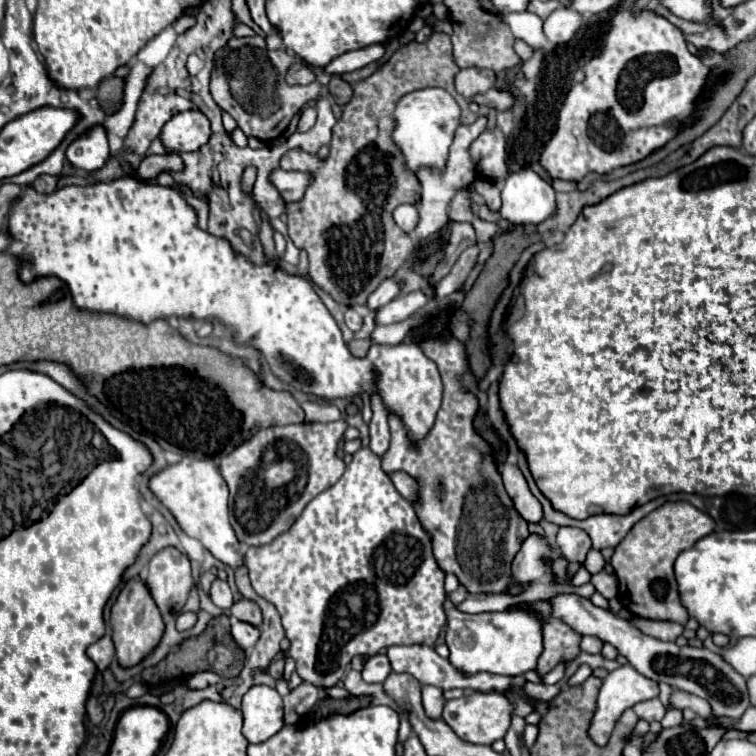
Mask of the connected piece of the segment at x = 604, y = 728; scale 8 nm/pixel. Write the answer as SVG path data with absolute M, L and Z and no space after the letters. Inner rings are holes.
M625 664L625 666L619 666L617 670L609 672L607 678L603 680L603 686L601 686L601 692L599 692L599 698L597 698L597 708L595 708L595 714L591 718L591 726L589 726L589 736L591 740L597 744L597 746L603 746L607 744L619 716L627 710L627 708L633 708L635 704L643 702L643 700L651 700L651 698L657 698L659 696L659 686L655 680L651 678L645 678L643 674L639 674L635 668L631 668L631 664Z

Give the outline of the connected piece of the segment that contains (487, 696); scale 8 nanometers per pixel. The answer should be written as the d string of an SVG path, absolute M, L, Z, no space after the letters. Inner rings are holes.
M473 692L457 700L449 700L443 710L443 720L467 742L493 744L503 738L511 726L513 704L503 692Z

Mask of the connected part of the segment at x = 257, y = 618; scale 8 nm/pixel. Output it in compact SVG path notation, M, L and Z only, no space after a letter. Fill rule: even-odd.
M241 598L237 600L233 606L231 606L231 614L243 622L249 622L253 626L259 626L261 624L261 612L259 612L259 606L257 602L253 600L247 600L247 598Z

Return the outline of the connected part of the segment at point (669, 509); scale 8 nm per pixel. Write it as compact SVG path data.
M665 502L661 508L653 510L643 520L639 520L615 548L615 554L611 558L619 582L617 598L623 604L623 608L627 608L633 616L639 618L669 620L685 626L689 616L687 608L683 608L679 600L673 564L679 552L691 548L695 540L709 536L713 528L715 520L711 520L711 516L697 510L689 502Z

